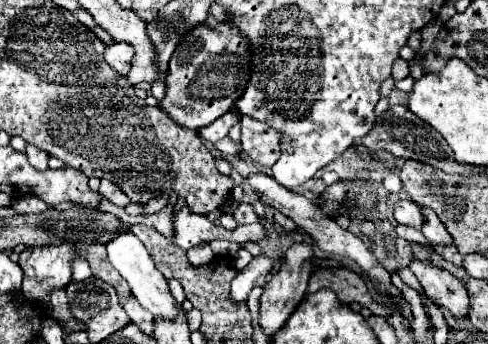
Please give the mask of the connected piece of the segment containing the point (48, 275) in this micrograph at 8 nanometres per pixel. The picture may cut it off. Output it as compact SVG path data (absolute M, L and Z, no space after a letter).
M76 244L24 248L20 252L20 268L24 270L22 292L30 300L42 300L52 288L64 288L72 280L72 260L80 252Z

